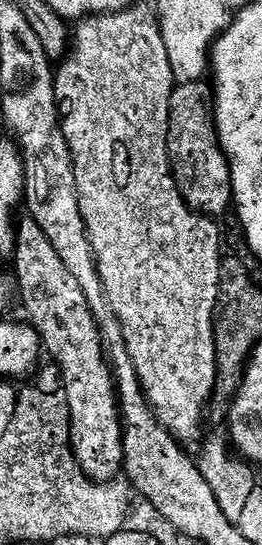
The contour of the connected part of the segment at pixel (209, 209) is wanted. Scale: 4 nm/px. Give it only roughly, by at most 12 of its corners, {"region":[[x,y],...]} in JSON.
{"region":[[174,86],[169,159],[190,209],[234,206],[215,91]]}

